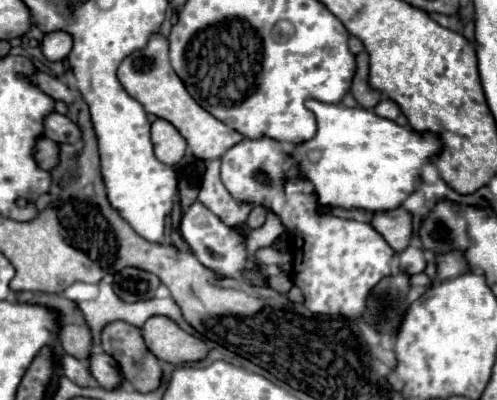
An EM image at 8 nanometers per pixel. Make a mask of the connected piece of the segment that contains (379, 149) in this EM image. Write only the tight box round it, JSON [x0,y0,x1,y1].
[292,102,442,212]

